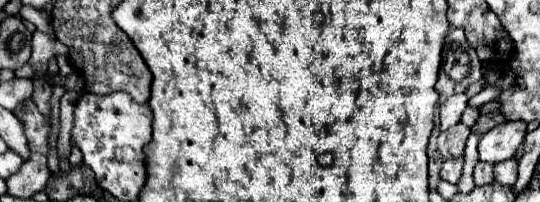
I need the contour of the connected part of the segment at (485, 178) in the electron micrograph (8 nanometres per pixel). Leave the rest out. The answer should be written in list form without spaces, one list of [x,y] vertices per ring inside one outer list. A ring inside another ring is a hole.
[[[477,162],[475,170],[473,170],[473,180],[477,186],[485,186],[493,180],[493,166],[487,162]]]

